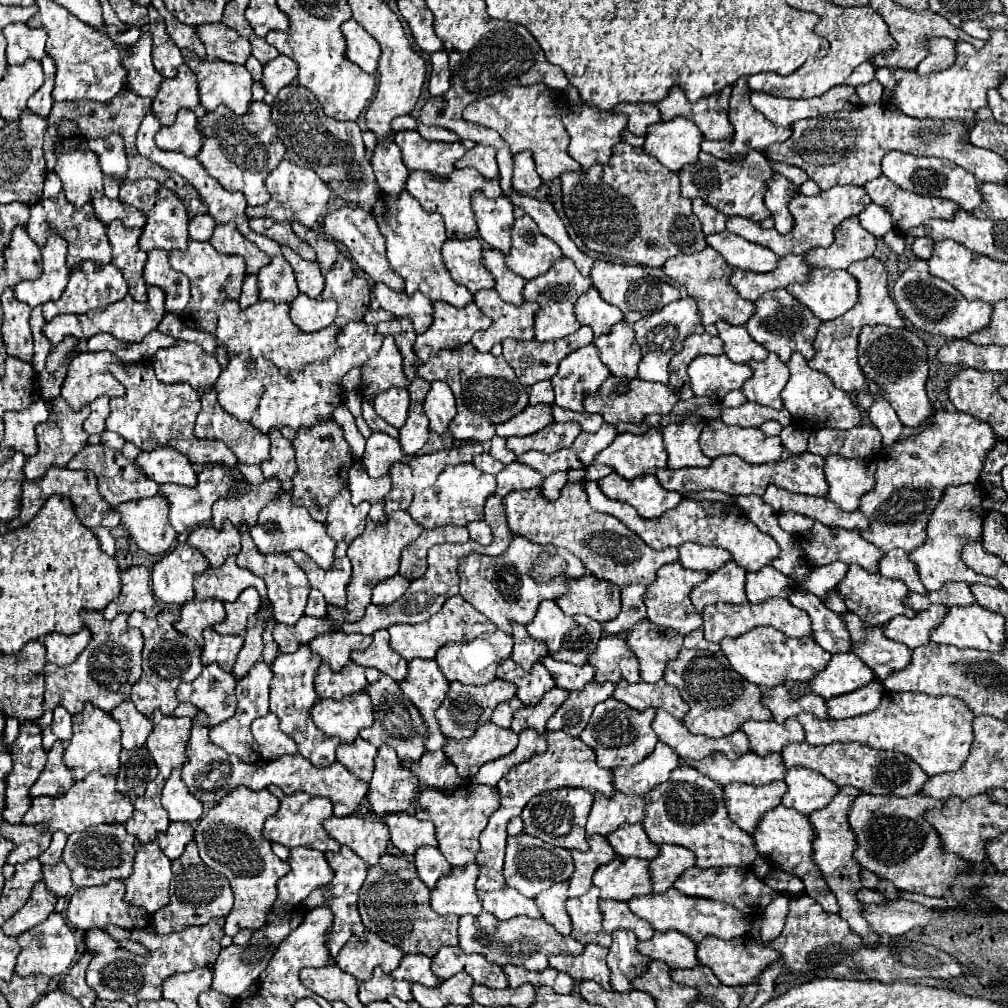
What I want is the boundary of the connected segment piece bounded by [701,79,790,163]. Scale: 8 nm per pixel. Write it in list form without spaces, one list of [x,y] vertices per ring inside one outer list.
[[[746,79],[736,81],[736,87],[734,87],[732,97],[730,97],[728,119],[730,119],[730,123],[734,127],[734,137],[730,141],[709,141],[704,139],[701,143],[702,151],[710,153],[710,155],[714,155],[718,159],[724,159],[724,161],[740,163],[750,149],[764,151],[764,147],[768,147],[768,145],[772,145],[776,141],[786,141],[790,137],[790,127],[776,127],[776,123],[768,123],[768,119],[764,119],[764,115],[760,115],[760,111],[756,111],[750,105],[750,89],[746,85]]]

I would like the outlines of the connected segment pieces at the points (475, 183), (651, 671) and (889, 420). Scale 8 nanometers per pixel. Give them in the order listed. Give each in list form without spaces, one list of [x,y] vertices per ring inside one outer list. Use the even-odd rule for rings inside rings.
[[[454,169],[452,175],[448,175],[448,179],[436,179],[434,175],[428,175],[428,171],[412,171],[406,181],[406,189],[412,197],[416,197],[420,201],[424,211],[434,211],[434,213],[442,215],[442,219],[446,223],[448,239],[468,239],[468,237],[478,235],[478,227],[476,227],[474,213],[470,207],[472,191],[480,189],[486,197],[502,195],[498,179],[484,181],[476,169]]]
[[[642,619],[636,627],[628,631],[628,647],[638,657],[640,677],[646,683],[656,683],[662,679],[666,663],[676,659],[682,649],[682,639],[678,631],[668,627],[656,627],[650,619]]]
[[[884,399],[876,401],[876,403],[868,409],[868,419],[870,419],[870,423],[882,433],[882,447],[884,447],[884,449],[892,447],[892,445],[902,437],[904,425],[902,425],[900,419],[896,417],[896,413],[894,413],[894,409],[890,407],[888,401],[884,401]]]

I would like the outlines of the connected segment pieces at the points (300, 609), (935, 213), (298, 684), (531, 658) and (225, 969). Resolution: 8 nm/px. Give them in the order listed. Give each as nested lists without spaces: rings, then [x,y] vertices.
[[[248,525],[238,527],[238,531],[242,535],[242,549],[236,555],[236,563],[240,567],[250,569],[252,573],[256,573],[258,577],[262,577],[266,581],[268,597],[272,601],[272,613],[278,623],[286,623],[286,625],[298,623],[298,619],[304,615],[304,607],[306,607],[306,599],[308,599],[308,591],[310,591],[304,571],[300,567],[296,567],[296,563],[286,555],[264,555],[264,553],[256,551],[256,545],[252,543],[252,537],[248,533]]]
[[[880,175],[864,185],[866,193],[876,205],[882,205],[890,215],[892,223],[898,231],[908,231],[918,227],[930,219],[952,219],[958,205],[940,199],[940,197],[924,197],[896,187],[888,177]]]
[[[302,645],[296,653],[292,655],[280,655],[272,663],[272,683],[270,683],[270,711],[280,719],[280,729],[292,737],[298,745],[298,753],[308,759],[316,767],[328,767],[330,763],[336,761],[334,753],[336,747],[340,745],[338,737],[326,737],[320,729],[314,727],[310,719],[310,707],[318,701],[318,695],[314,691],[314,675],[318,669],[318,659],[312,657],[308,645]]]
[[[520,623],[514,625],[514,651],[512,651],[512,661],[520,665],[524,671],[528,671],[536,661],[548,655],[546,643],[540,643],[538,639],[532,639],[526,631],[526,627],[520,627]]]
[[[286,915],[286,917],[270,917],[266,927],[258,929],[252,939],[246,945],[230,945],[226,949],[220,951],[218,955],[218,963],[214,963],[214,979],[212,979],[212,989],[230,997],[230,999],[238,999],[238,995],[242,995],[244,991],[248,991],[248,987],[258,979],[258,975],[266,969],[268,961],[272,959],[278,943],[294,929],[302,923],[302,915]]]

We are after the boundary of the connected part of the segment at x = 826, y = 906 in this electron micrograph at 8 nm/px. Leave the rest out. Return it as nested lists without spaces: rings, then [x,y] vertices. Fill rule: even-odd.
[[[816,893],[814,899],[822,905],[824,911],[828,913],[838,913],[838,905],[836,905],[836,897],[832,893]]]

